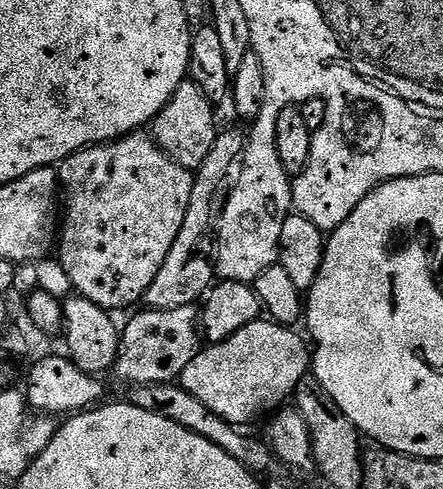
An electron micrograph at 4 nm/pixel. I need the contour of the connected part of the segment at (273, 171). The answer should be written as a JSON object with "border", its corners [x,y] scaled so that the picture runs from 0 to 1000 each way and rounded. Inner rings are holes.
{"border":[[[600,194],[585,237],[576,245],[578,262],[569,268],[569,284],[564,276],[558,286],[546,319],[542,368],[535,370],[524,401],[521,391],[512,401],[501,423],[501,446],[492,456],[497,532],[485,532],[483,546],[499,573],[569,583],[607,546],[625,544],[637,472],[652,440],[664,431],[664,366],[643,342],[623,294],[628,243],[630,233],[661,211],[652,194]]]}

